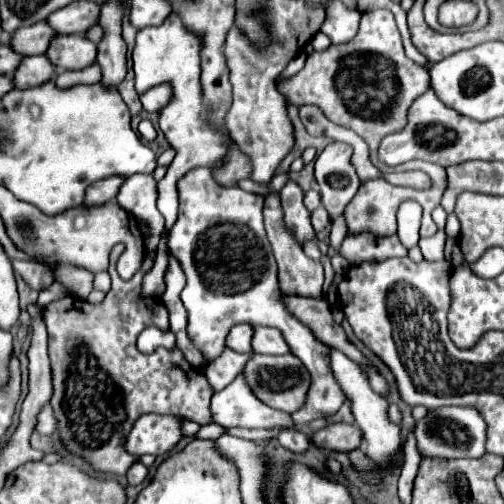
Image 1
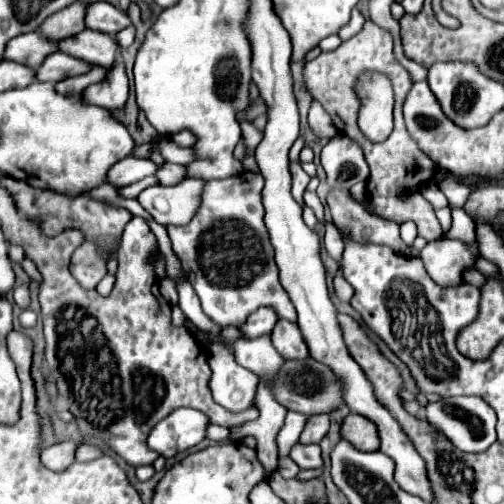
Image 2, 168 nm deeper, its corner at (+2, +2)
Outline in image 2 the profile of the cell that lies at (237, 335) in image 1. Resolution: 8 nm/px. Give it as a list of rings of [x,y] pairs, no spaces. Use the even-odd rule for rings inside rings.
[[[262,308],[262,310],[256,310],[254,314],[250,314],[246,318],[246,322],[238,326],[238,330],[240,330],[242,338],[258,338],[264,334],[270,334],[276,320],[278,318],[270,308]]]

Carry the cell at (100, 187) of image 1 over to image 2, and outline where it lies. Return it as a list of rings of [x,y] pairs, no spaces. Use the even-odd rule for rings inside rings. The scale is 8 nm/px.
[[[124,158],[122,162],[114,164],[108,174],[106,182],[112,184],[114,188],[124,188],[130,186],[146,176],[152,176],[158,170],[158,166],[152,160],[140,160],[140,158]]]

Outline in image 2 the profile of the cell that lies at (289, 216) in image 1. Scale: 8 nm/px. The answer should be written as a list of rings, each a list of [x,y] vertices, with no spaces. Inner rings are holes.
[[[294,162],[290,166],[290,174],[292,174],[292,196],[294,196],[294,200],[300,206],[304,206],[304,198],[302,196],[306,192],[306,186],[310,182],[310,176],[300,168],[300,162]]]

